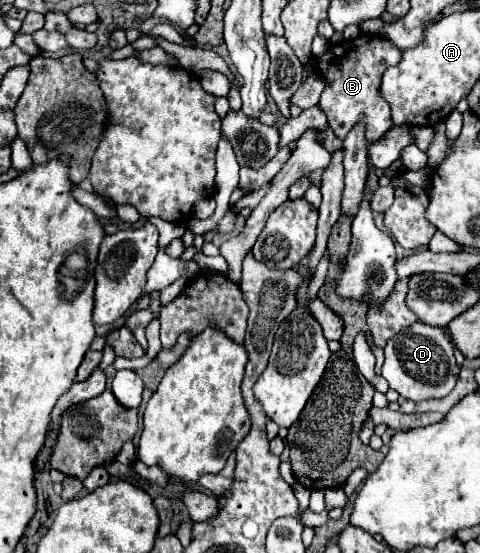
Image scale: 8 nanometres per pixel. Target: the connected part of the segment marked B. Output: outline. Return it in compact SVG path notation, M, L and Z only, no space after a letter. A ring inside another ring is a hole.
M361 34L355 40L343 40L339 44L329 46L329 50L321 56L315 56L315 70L323 76L325 88L319 98L319 108L327 116L327 126L333 130L337 138L345 138L353 126L359 122L365 124L365 138L377 140L381 138L391 122L389 104L381 96L381 76L383 72L401 60L401 50L391 46L387 38Z

